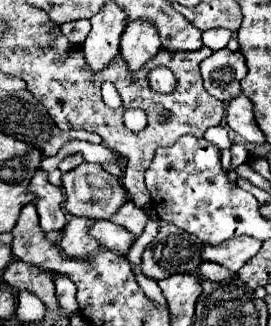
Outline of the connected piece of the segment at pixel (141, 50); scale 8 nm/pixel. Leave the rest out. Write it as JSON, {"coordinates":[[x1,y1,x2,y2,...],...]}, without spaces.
{"coordinates":[[136,20,128,24,122,42,120,42,120,56,124,58,130,72,138,72,150,58,154,58,160,50,158,32,154,26,146,24,146,20]]}

